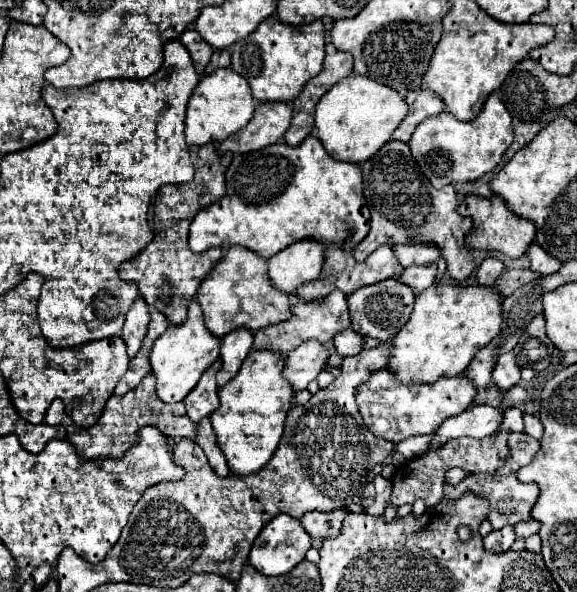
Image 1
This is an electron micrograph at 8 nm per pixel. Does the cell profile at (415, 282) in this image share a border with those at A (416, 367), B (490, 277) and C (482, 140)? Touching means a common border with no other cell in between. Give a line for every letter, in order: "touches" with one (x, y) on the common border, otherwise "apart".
A: touches (428, 287)
B: apart
C: apart

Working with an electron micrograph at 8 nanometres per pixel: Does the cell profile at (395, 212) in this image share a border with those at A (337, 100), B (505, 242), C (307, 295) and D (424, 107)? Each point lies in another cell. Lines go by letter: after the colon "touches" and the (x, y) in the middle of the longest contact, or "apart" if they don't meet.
A: touches (375, 152)
B: touches (465, 242)
C: touches (369, 254)
D: touches (400, 141)

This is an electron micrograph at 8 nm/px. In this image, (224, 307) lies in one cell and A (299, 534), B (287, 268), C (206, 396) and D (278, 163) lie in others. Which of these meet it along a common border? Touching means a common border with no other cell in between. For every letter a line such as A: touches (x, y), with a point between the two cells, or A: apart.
A: apart
B: touches (274, 285)
C: apart
D: touches (248, 250)

